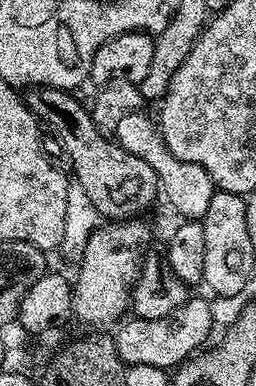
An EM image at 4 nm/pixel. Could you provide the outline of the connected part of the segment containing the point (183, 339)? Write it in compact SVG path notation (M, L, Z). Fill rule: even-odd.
M194 296L158 320L146 320L132 316L121 321L118 326L120 331L115 331L114 341L118 356L128 366L150 364L168 370L179 366L181 362L201 349L214 327L215 322L209 301L206 298Z

